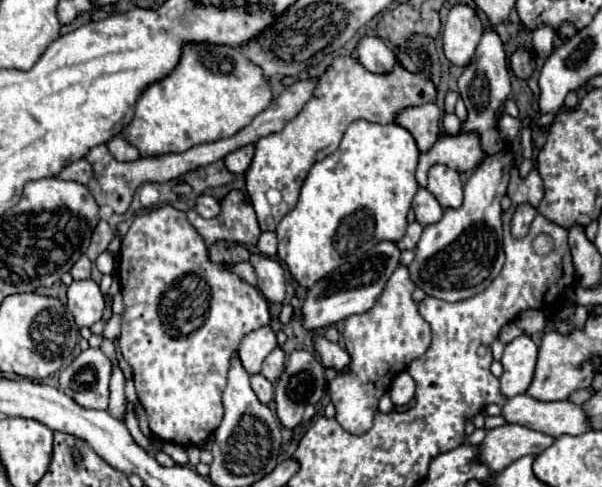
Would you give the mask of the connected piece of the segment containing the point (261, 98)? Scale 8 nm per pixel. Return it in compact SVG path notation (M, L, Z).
M186 42L182 46L182 56L176 68L162 80L150 84L138 98L134 118L124 126L122 136L138 148L140 156L162 156L170 152L186 152L196 144L214 142L220 138L234 136L238 130L246 128L266 106L272 102L270 84L262 78L258 66L246 62L246 54L232 46L220 46L210 42Z

